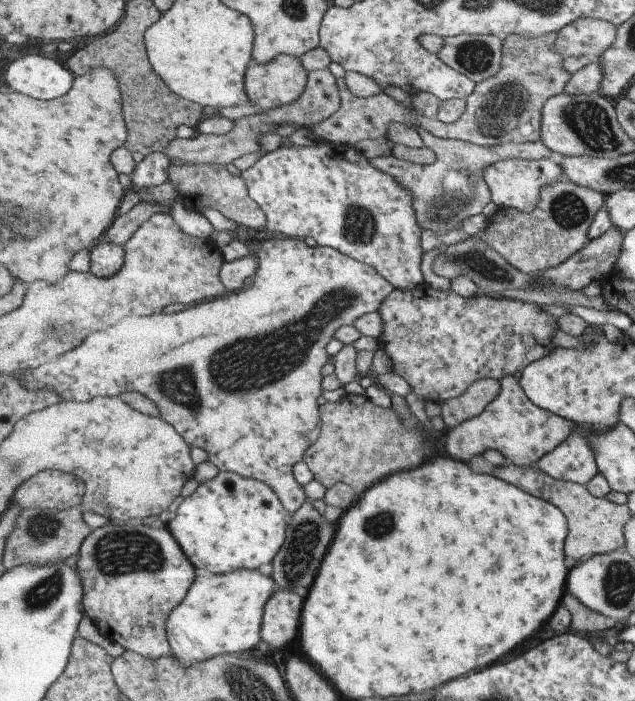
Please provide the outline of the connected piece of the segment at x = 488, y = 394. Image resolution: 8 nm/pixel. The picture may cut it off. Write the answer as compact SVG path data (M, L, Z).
M483 379L471 385L467 392L451 401L442 403L442 417L449 429L455 429L465 421L485 412L502 391L502 382L497 379Z

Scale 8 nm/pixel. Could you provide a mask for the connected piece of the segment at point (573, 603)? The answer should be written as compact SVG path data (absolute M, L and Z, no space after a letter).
M571 593L565 595L563 605L572 614L570 628L575 632L605 632L605 630L611 630L611 628L617 625L617 622L613 618L591 610Z

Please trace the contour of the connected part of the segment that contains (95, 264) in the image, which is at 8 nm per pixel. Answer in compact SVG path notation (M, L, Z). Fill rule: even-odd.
M107 238L99 242L92 252L92 270L97 278L109 280L111 276L119 274L125 262L125 250L119 244L113 244Z

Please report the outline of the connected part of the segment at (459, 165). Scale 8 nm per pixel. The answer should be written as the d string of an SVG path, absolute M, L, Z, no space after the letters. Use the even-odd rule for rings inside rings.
M420 127L417 130L422 134L427 148L435 152L435 162L430 165L413 164L394 155L371 160L371 162L413 191L420 225L439 235L447 234L449 230L463 231L462 222L466 218L483 212L485 206L493 201L492 191L484 179L485 169L489 165L508 158L535 160L549 159L555 155L555 152L542 140L532 143L510 142L495 146L479 146L472 142L441 138Z

